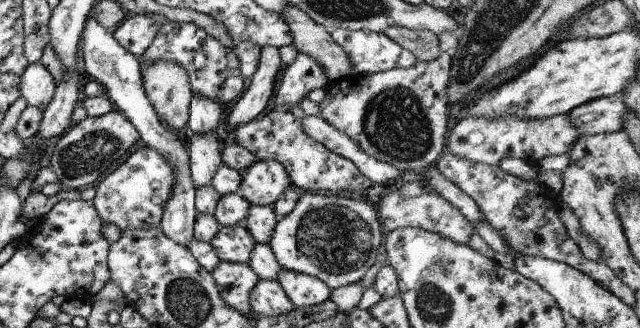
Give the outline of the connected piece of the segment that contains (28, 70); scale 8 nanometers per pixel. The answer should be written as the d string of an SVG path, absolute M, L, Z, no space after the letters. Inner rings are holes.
M27 64L18 82L18 92L27 106L34 106L43 111L53 97L54 89L55 82L42 64Z

